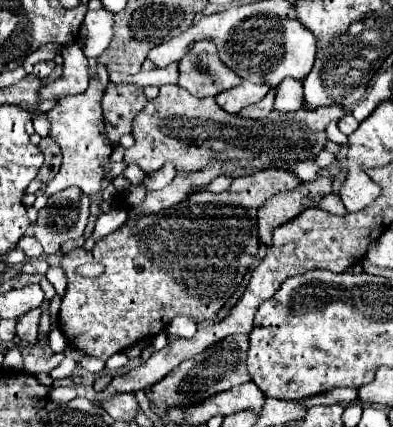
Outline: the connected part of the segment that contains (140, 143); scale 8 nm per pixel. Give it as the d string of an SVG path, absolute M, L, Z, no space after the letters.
M162 86L160 96L148 102L144 114L136 116L132 132L136 144L126 150L124 162L140 166L146 174L160 170L168 162L174 164L176 172L190 174L204 170L214 160L242 168L288 170L298 162L314 160L328 142L326 126L344 116L346 110L342 106L326 106L316 110L300 108L286 114L272 112L272 122L268 118L252 120L220 110L214 98L196 98L180 86Z

